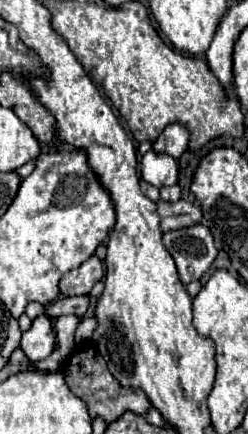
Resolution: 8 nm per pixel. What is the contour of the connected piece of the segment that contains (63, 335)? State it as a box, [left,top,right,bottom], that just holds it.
[29,315,79,372]

